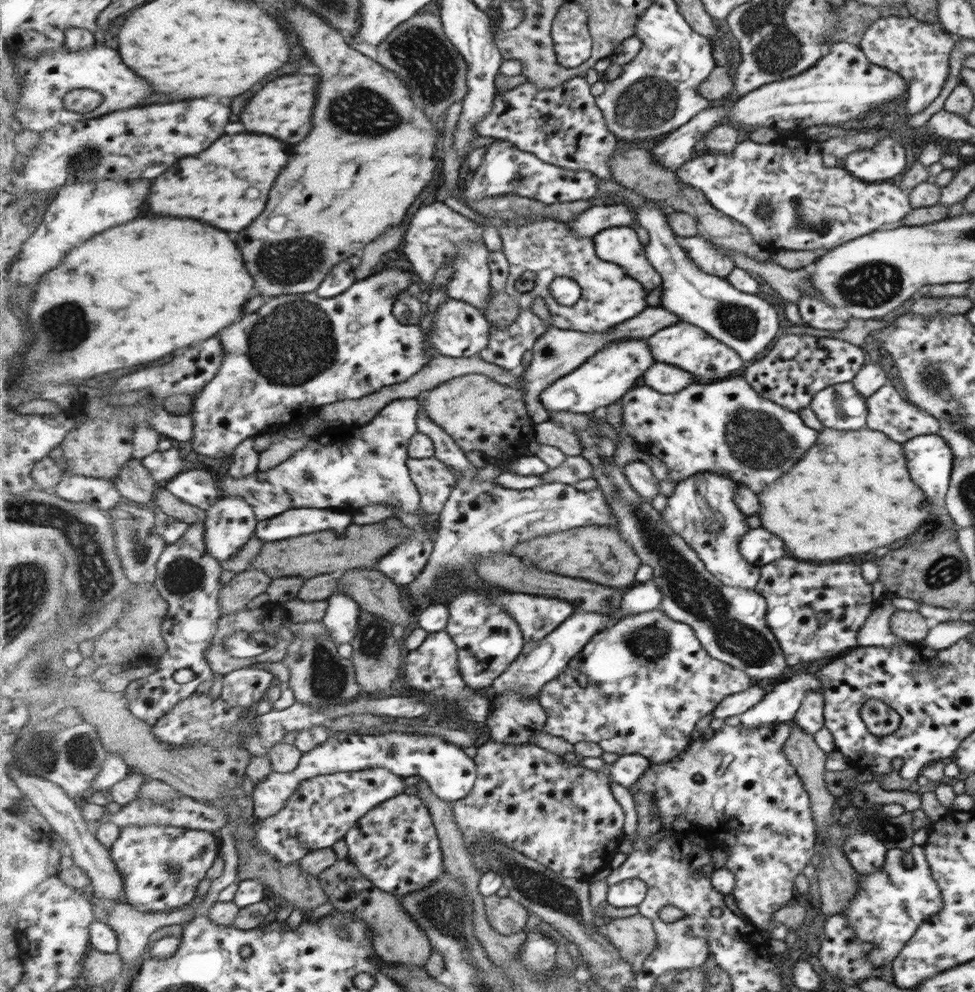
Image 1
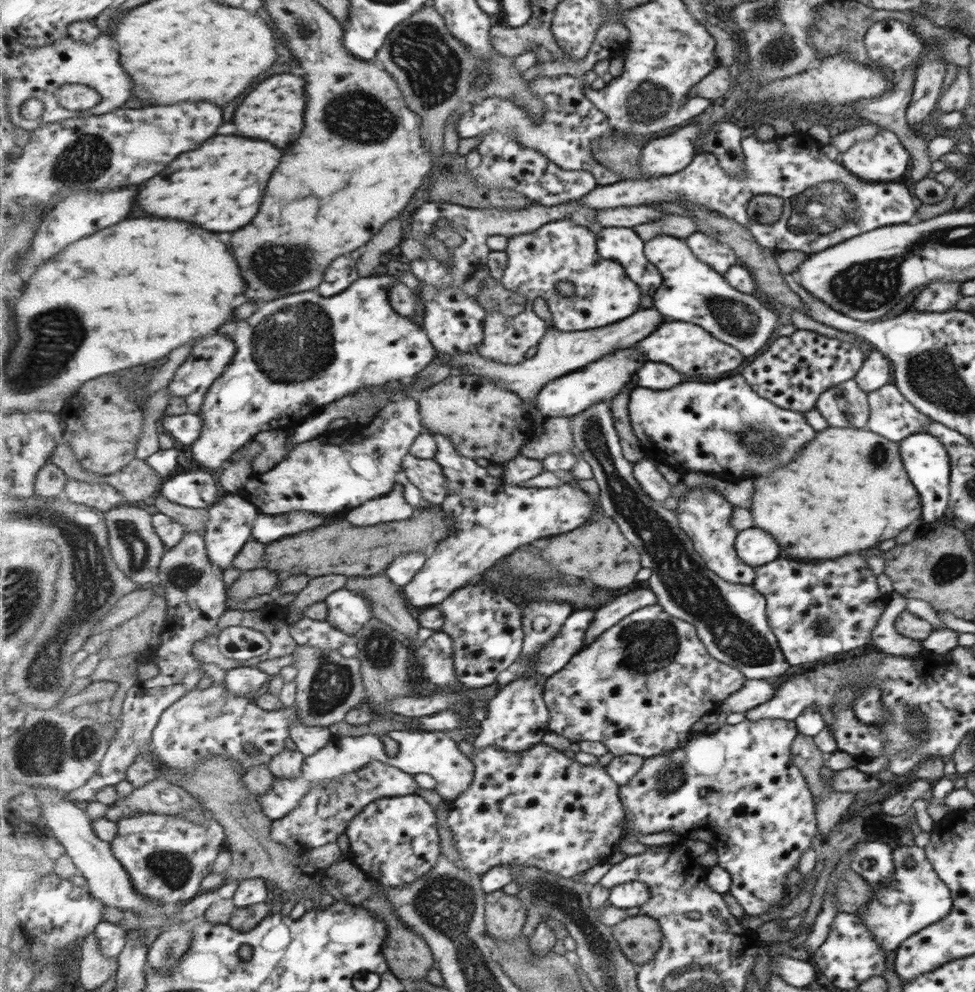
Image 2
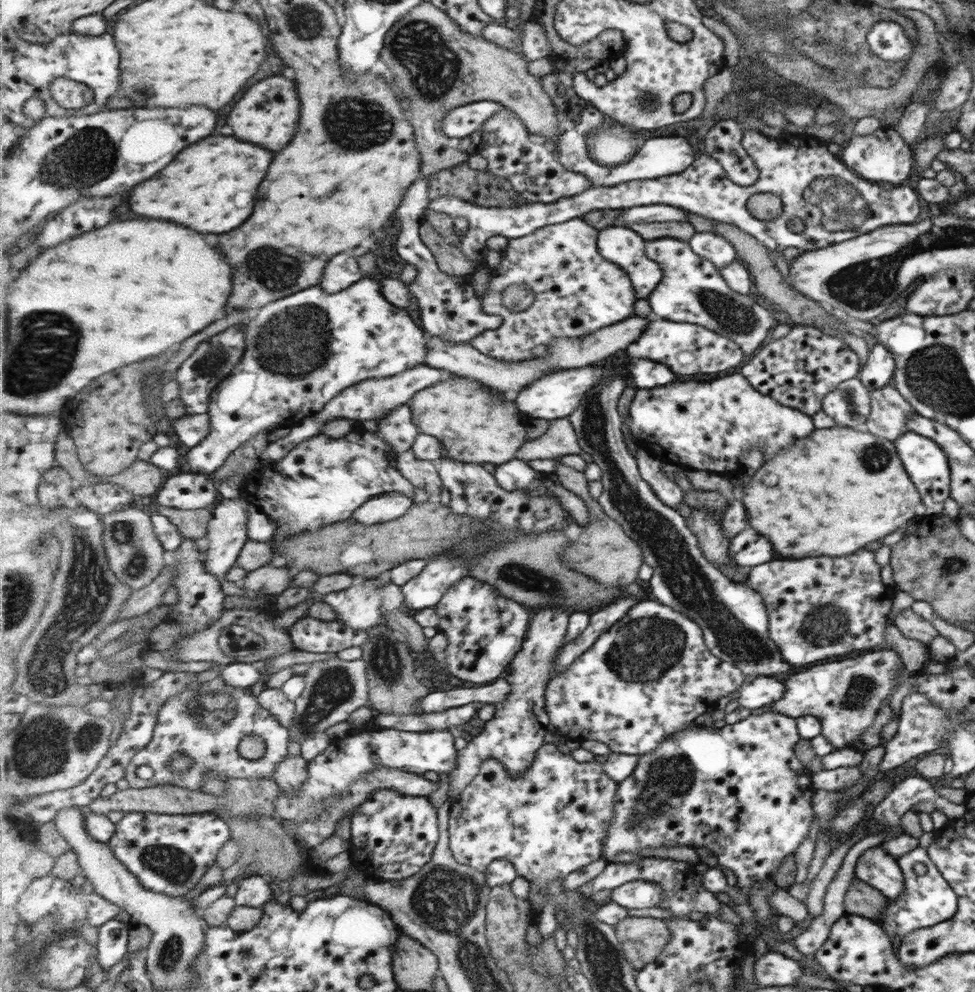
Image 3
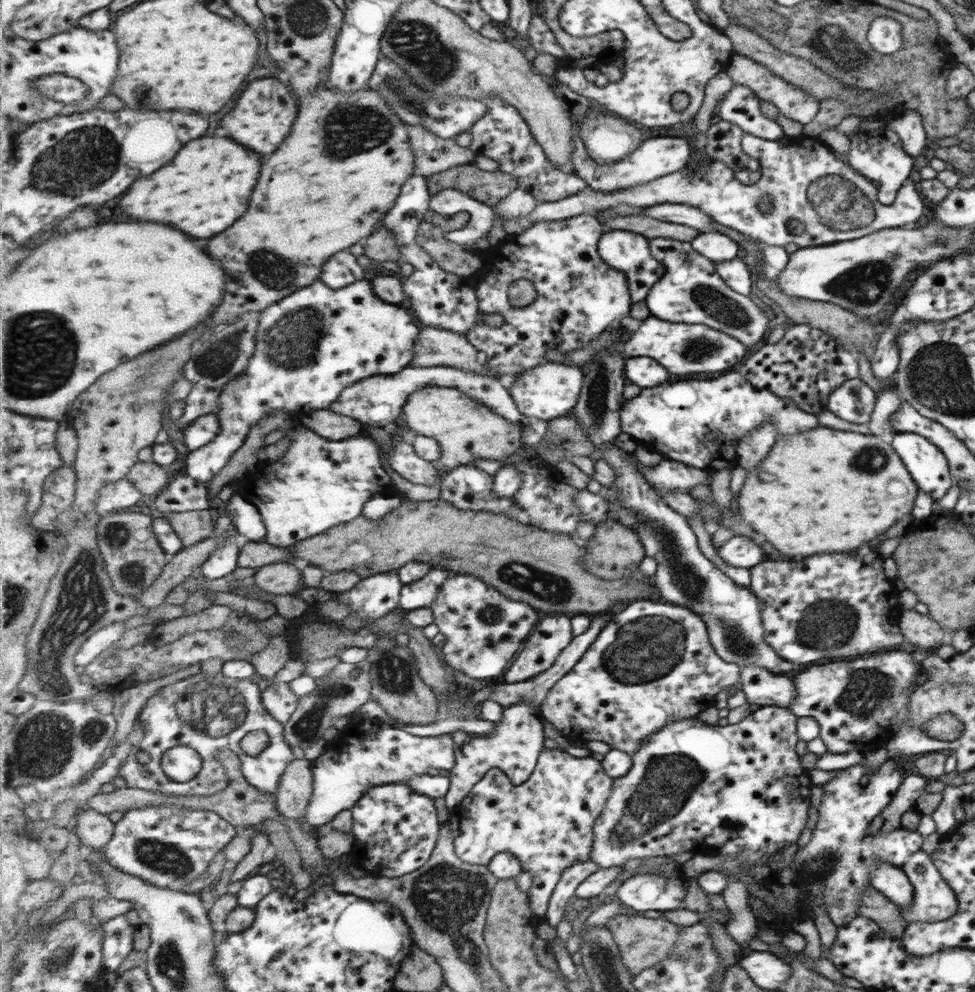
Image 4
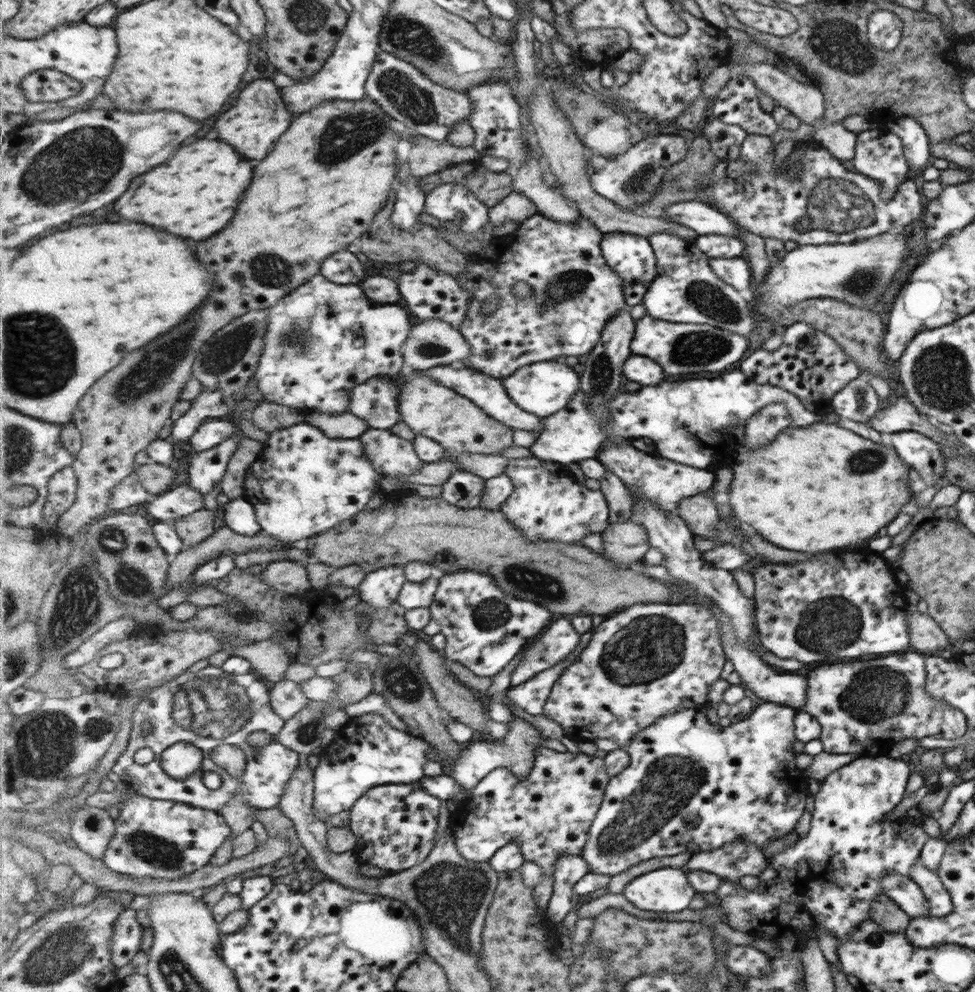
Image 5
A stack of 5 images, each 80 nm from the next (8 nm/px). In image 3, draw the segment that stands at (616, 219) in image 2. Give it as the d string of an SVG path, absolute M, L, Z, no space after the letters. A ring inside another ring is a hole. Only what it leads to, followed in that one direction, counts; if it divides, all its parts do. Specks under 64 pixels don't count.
M666 205L637 206L623 209L618 216L618 224L631 224L632 222L671 222L687 221L685 210Z

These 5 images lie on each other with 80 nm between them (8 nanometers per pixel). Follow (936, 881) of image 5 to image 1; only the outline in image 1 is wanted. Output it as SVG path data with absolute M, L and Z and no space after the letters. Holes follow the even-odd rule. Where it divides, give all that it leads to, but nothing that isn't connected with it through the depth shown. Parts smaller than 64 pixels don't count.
M912 844L907 852L911 856L911 866L903 866L903 850L900 848L886 850L884 865L878 871L860 875L855 896L847 908L839 912L859 943L873 943L867 961L878 968L893 962L915 930L943 908L941 888L933 880L931 868L924 858L924 847Z

